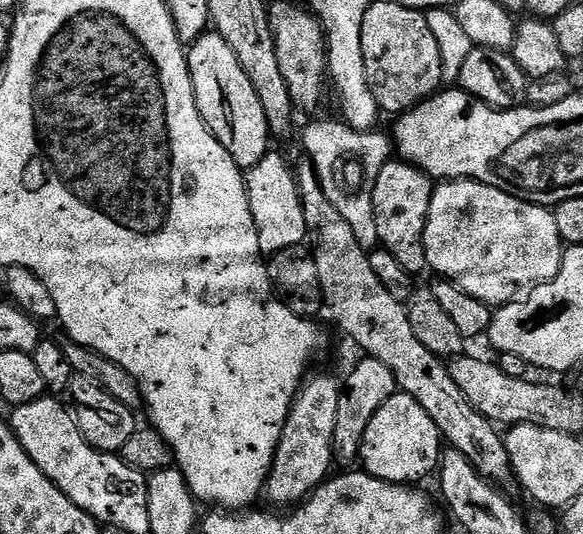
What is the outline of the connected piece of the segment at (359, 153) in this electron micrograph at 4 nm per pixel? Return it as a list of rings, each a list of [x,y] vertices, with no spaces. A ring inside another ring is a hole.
[[[320,120],[308,125],[300,132],[300,140],[302,136],[302,144],[305,152],[303,152],[310,163],[316,170],[317,177],[320,178],[321,186],[328,200],[332,202],[336,210],[343,215],[348,226],[352,227],[353,234],[360,246],[366,251],[373,251],[379,247],[379,234],[376,227],[376,216],[374,207],[372,206],[371,195],[375,192],[375,179],[380,176],[381,170],[387,161],[393,157],[394,147],[393,139],[382,130],[372,132],[358,131],[342,120]],[[357,159],[364,167],[365,180],[362,192],[346,192],[344,194],[343,167],[350,160]]]

